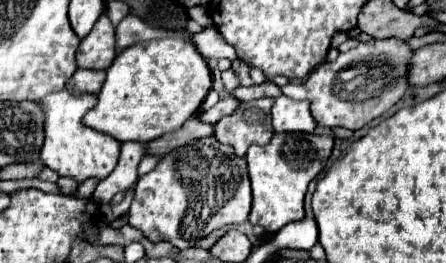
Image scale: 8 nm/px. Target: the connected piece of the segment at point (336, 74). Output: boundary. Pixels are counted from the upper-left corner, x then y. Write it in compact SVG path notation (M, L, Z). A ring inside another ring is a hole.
M384 39L372 43L358 43L354 49L340 53L334 63L324 61L314 69L306 81L288 83L282 87L286 97L296 101L310 101L312 117L324 127L362 129L372 119L384 115L406 93L406 69L412 49L402 39Z

